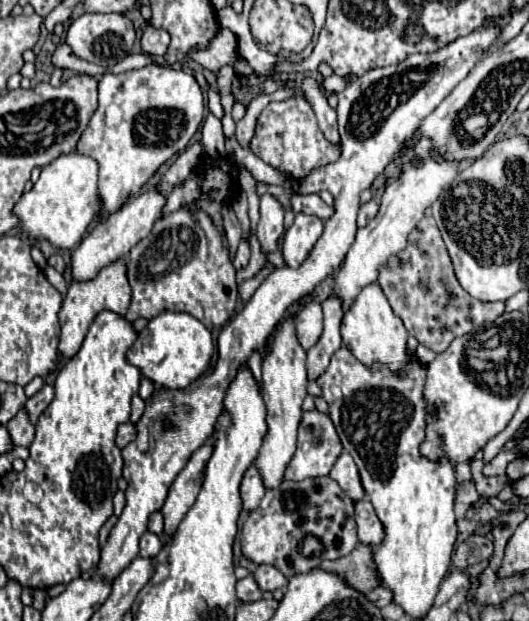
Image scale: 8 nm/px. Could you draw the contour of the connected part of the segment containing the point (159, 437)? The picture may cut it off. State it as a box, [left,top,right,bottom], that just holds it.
[97,18,503,582]

